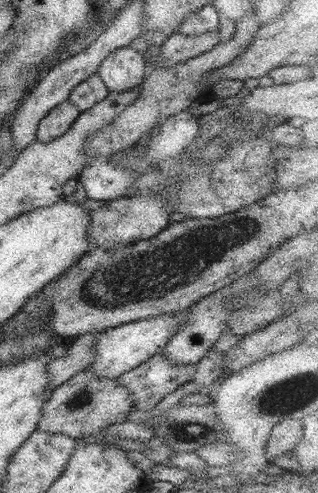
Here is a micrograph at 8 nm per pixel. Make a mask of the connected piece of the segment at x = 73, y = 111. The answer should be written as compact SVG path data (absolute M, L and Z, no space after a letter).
M68 100L56 105L37 126L37 139L46 143L64 135L72 127L74 120L78 119L80 113L78 106Z

